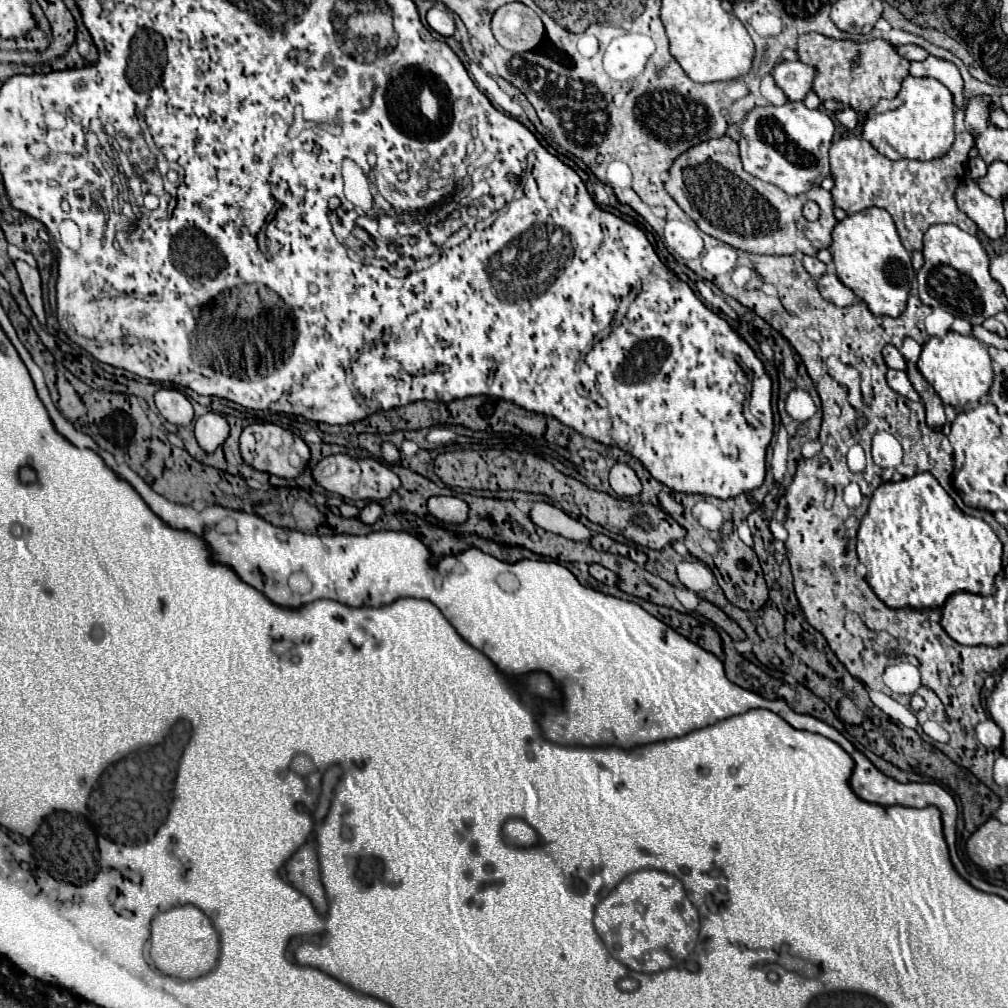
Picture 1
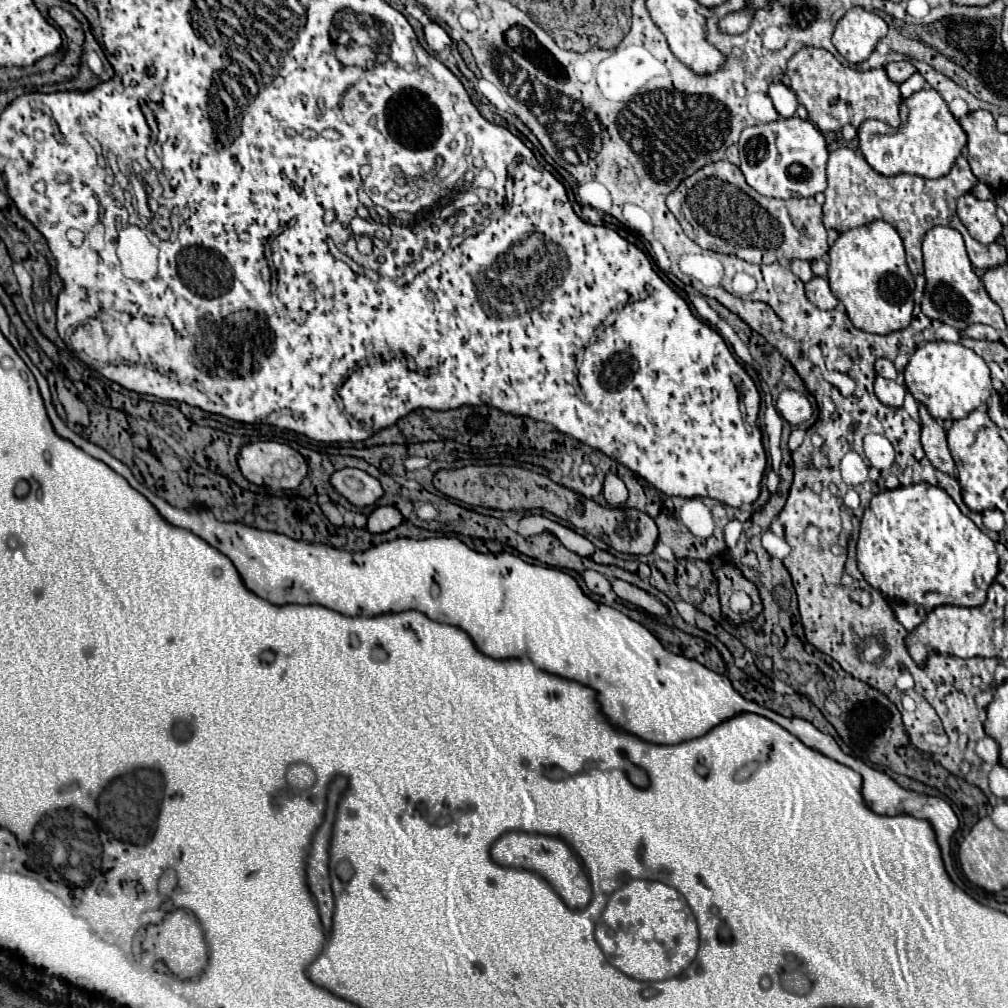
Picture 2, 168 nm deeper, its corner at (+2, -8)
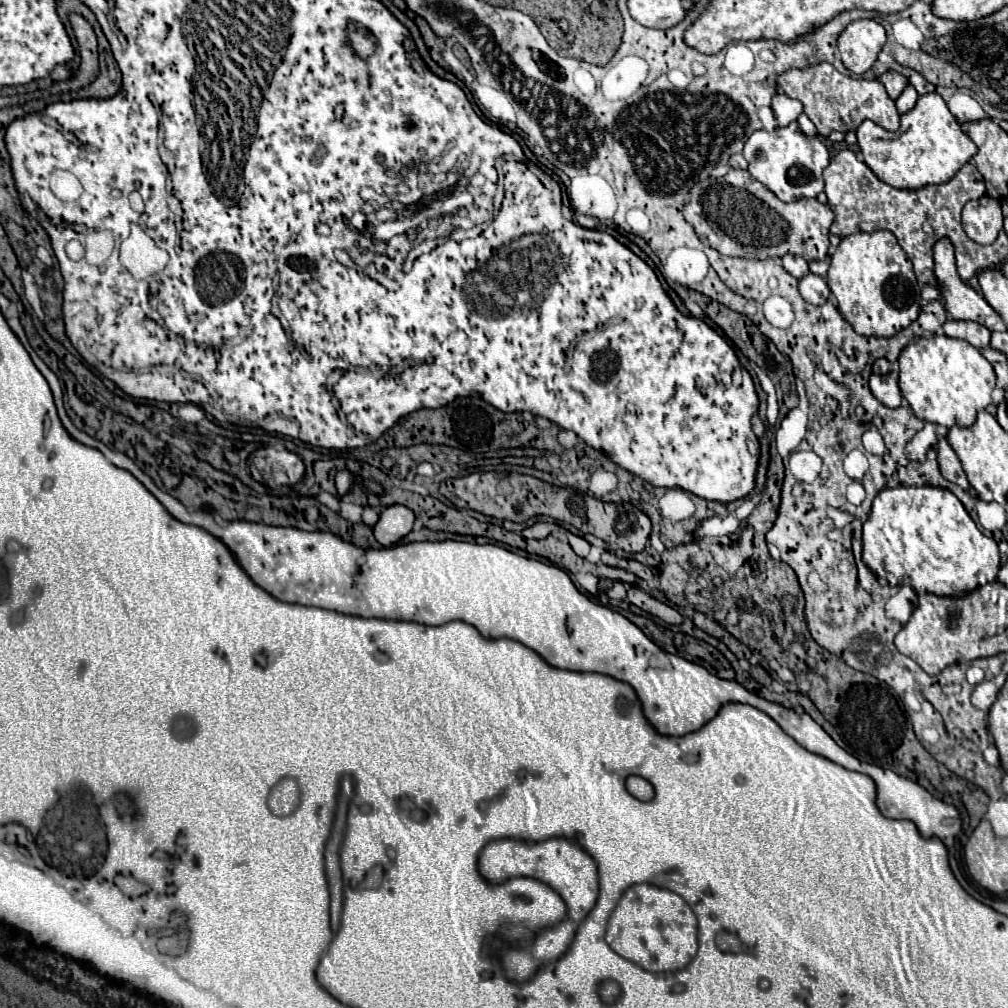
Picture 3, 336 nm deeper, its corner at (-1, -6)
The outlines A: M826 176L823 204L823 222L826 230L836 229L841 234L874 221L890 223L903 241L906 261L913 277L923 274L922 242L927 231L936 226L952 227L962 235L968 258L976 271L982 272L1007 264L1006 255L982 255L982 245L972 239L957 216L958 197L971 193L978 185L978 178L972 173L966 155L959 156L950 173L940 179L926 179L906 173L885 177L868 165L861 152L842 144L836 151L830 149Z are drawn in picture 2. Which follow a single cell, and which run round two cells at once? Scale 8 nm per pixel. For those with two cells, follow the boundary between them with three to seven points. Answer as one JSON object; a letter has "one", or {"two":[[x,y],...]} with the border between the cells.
{"A":"one"}

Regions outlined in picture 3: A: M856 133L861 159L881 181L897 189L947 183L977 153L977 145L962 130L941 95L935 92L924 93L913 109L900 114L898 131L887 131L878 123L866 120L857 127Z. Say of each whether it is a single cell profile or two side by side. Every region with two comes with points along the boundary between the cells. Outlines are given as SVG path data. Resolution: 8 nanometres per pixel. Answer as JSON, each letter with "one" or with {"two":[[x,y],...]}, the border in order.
{"A":"one"}

